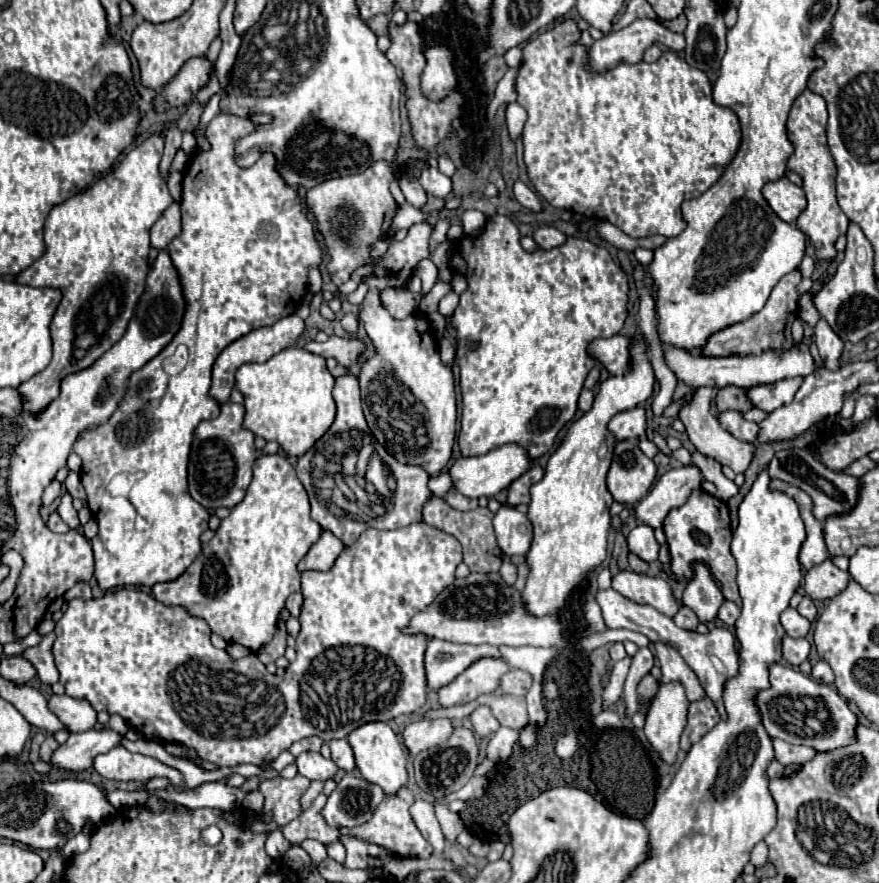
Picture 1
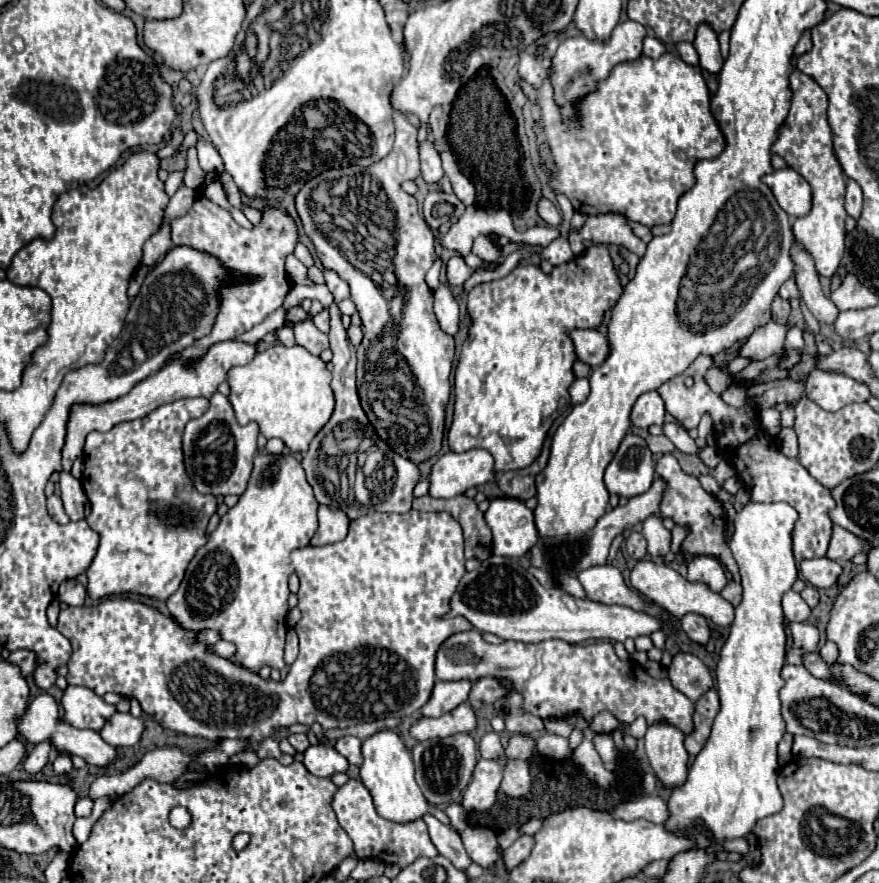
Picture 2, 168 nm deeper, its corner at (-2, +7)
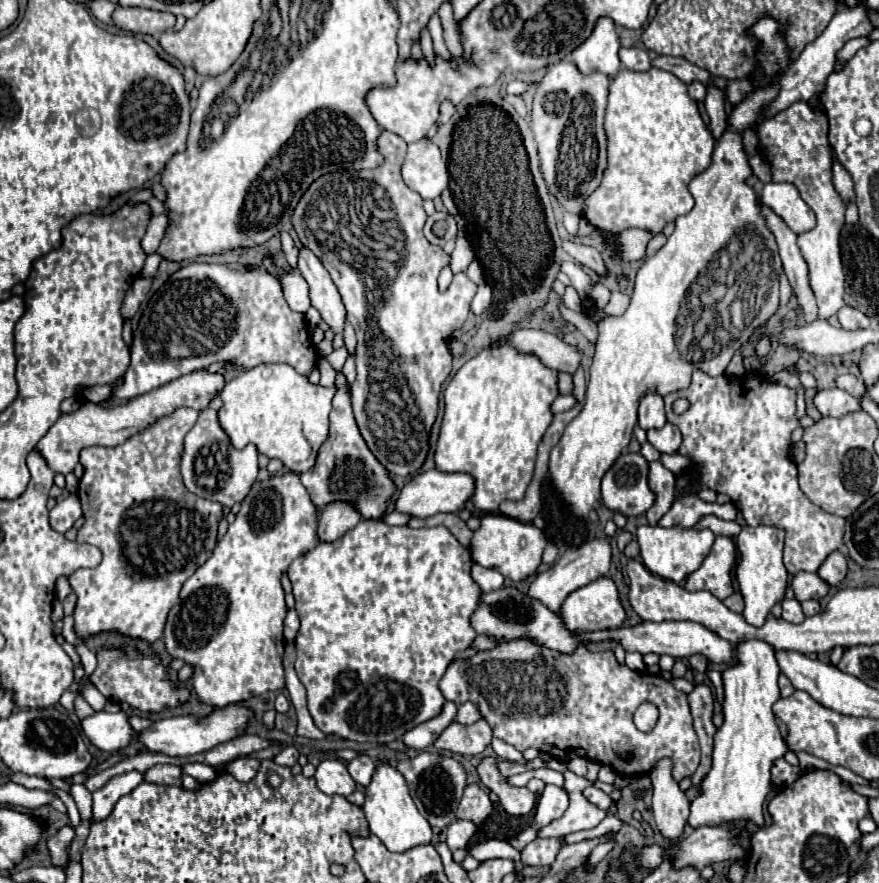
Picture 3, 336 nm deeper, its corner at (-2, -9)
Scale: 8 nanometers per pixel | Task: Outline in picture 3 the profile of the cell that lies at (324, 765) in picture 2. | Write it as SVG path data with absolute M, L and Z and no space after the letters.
M337 758L323 760L315 770L317 788L325 794L347 796L355 790L355 780L349 776L347 766Z

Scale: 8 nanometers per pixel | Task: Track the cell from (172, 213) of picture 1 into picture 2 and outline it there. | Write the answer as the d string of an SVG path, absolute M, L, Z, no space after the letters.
M161 226L149 240L147 244L143 246L143 264L153 268L161 256L167 254L167 250L173 246L171 242L171 228L169 226Z

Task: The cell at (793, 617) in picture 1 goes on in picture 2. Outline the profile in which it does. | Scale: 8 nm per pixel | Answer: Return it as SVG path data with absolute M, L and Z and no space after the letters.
M789 590L783 596L783 612L789 622L805 622L811 614L811 608L805 604L805 600L797 592Z

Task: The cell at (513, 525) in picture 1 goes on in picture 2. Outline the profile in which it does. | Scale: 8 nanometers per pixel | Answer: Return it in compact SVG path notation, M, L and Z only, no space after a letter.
M493 498L485 512L485 522L493 532L491 552L497 556L519 558L539 542L533 510L521 500Z

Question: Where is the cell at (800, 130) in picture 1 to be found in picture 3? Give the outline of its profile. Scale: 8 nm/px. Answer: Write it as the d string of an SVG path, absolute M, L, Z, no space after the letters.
M805 100L791 104L783 112L767 118L759 128L759 150L763 158L771 166L773 182L791 182L797 186L801 198L817 216L817 226L809 232L799 234L797 244L801 254L809 266L809 284L815 292L819 318L827 320L829 316L837 314L837 310L845 304L843 302L843 288L845 288L845 274L841 262L841 230L843 230L843 216L845 204L833 188L833 150L827 140L829 122L825 112L819 106L811 106Z

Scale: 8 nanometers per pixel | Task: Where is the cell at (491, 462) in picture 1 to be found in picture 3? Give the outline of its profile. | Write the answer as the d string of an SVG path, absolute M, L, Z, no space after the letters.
M427 470L419 472L411 478L411 482L399 492L395 500L395 508L399 512L417 516L417 518L429 518L437 512L457 512L465 506L465 502L473 496L475 492L475 478L471 474L461 474L461 472L441 472L441 470Z

